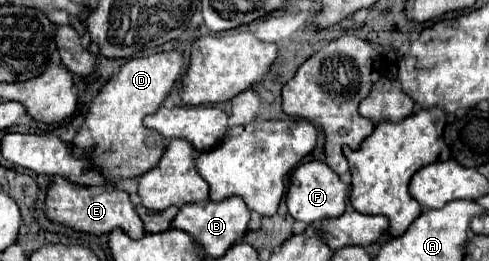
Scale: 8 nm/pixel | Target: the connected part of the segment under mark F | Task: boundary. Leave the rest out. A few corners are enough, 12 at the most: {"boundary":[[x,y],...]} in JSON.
{"boundary":[[322,161],[290,177],[286,205],[302,223],[340,217],[346,185]]}

